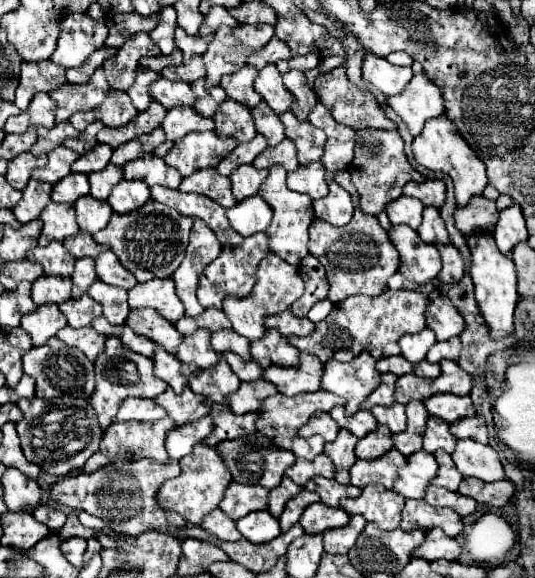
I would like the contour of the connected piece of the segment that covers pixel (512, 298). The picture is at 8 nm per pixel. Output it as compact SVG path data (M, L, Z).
M472 235L472 239L466 239L472 263L470 263L470 277L474 283L474 297L480 309L480 315L484 317L490 337L500 339L514 331L514 309L518 303L518 291L516 291L516 267L512 265L512 259L502 255L496 247L496 241L492 235Z

